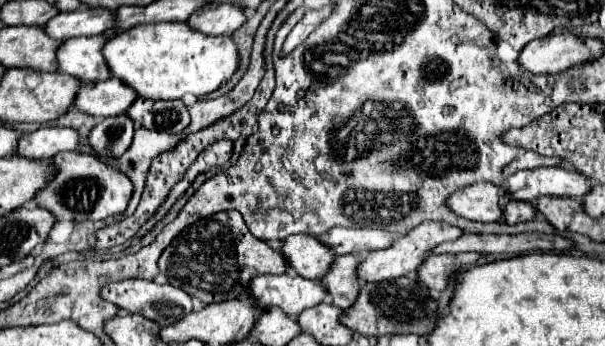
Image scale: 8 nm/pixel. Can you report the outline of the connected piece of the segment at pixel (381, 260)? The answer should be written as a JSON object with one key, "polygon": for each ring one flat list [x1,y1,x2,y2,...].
{"polygon":[[423,222,423,224,415,226,411,232,407,232,405,236,397,238,389,248,369,252,367,258,357,266,357,280,359,282,381,282,381,280,393,280,399,276,407,276,407,274,415,272,417,266,421,266,421,262,429,256,429,250,433,246,447,242,447,240,457,240,461,234,463,234,461,230,457,230,455,226,449,226,449,224]]}

